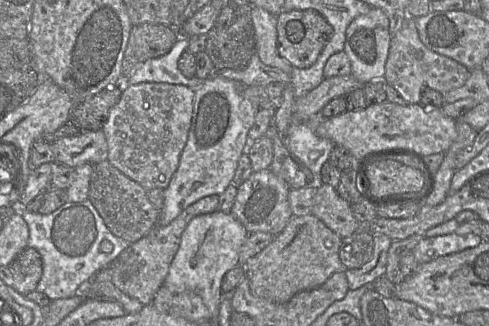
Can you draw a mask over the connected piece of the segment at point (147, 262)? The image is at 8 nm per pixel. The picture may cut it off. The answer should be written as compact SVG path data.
M219 196L204 197L193 203L166 226L156 226L140 240L131 243L118 257L109 263L113 268L112 282L124 294L140 301L144 306L153 302L156 292L163 285L181 242L181 236L189 222L196 216L218 210Z

